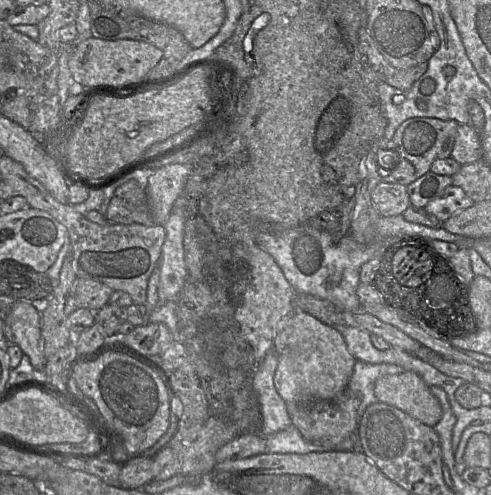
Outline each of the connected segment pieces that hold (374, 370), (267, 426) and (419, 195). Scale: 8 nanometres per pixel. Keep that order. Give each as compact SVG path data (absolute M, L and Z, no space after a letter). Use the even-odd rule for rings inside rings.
M356 360L348 388L356 393L361 400L359 420L367 407L378 401L374 391L377 379L383 375L399 374L404 370L404 368L395 364L371 364Z
M274 349L270 350L264 359L257 363L251 374L251 388L257 397L262 414L258 433L263 436L270 436L292 425L287 404L274 385L278 356Z
M431 171L407 185L410 204L417 208L424 208L434 200L447 186L452 185L452 177L435 174Z

